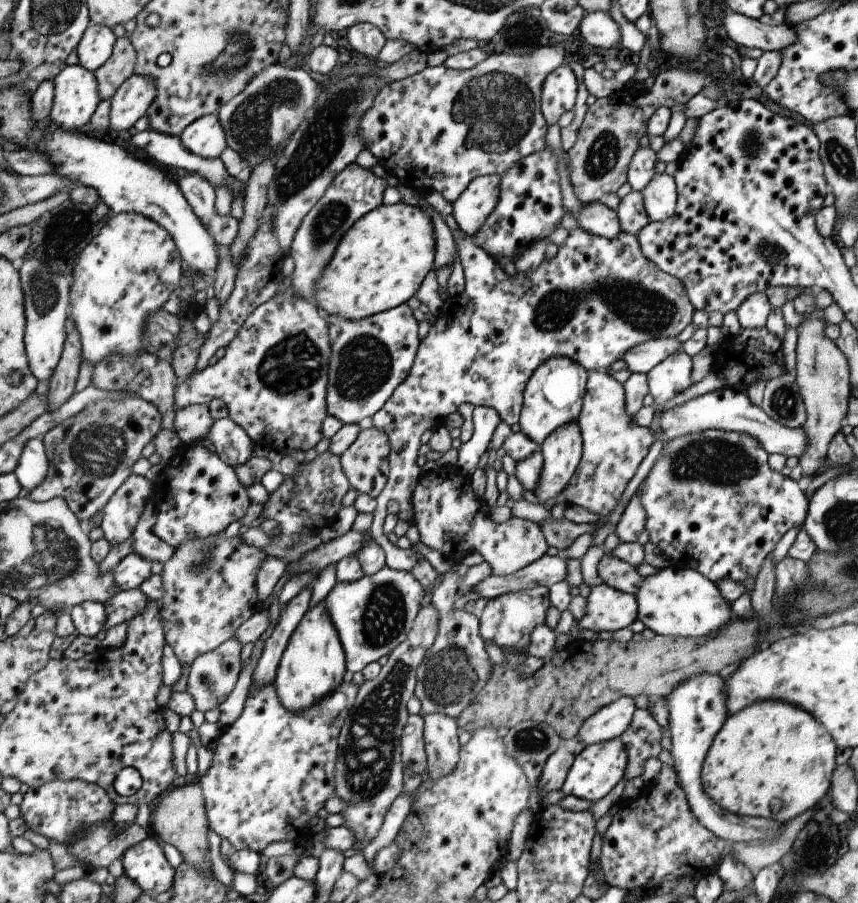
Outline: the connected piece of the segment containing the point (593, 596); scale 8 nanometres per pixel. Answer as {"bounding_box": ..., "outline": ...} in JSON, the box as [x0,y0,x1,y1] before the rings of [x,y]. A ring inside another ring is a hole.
{"bounding_box":[570,583,636,643],"outline":[[[601,583],[591,587],[586,598],[584,616],[572,625],[570,635],[574,643],[578,643],[580,629],[593,632],[615,632],[629,626],[636,618],[636,600],[629,593],[618,591]]]}

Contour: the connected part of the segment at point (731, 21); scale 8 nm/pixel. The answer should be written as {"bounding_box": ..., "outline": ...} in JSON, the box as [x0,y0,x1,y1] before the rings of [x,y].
{"bounding_box":[723,11,796,51],"outline":[[[731,11],[723,23],[730,39],[743,48],[780,51],[796,41],[795,29],[785,22],[775,26],[764,25]]]}

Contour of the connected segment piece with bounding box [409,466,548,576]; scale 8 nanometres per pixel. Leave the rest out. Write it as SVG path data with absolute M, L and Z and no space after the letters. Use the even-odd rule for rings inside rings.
M443 466L443 468L434 468L431 472L422 472L411 491L410 507L412 514L409 523L417 529L419 541L423 546L437 550L443 558L451 561L459 561L470 551L480 552L493 575L505 576L517 572L517 569L522 569L543 556L548 547L540 527L530 521L512 516L507 522L500 524L491 521L490 507L482 498L476 497L471 492L471 475L461 473L457 466Z

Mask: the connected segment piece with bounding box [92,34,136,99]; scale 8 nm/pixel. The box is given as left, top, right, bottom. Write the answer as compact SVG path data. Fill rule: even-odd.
M127 34L114 42L114 53L109 60L92 73L98 81L98 94L110 99L118 86L134 73L136 52L130 45Z

